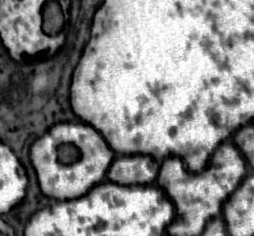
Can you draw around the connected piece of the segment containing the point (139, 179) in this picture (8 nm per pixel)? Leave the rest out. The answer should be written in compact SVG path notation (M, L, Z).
M130 155L130 157L116 157L106 177L118 185L146 185L156 181L158 171L160 165L154 157Z

